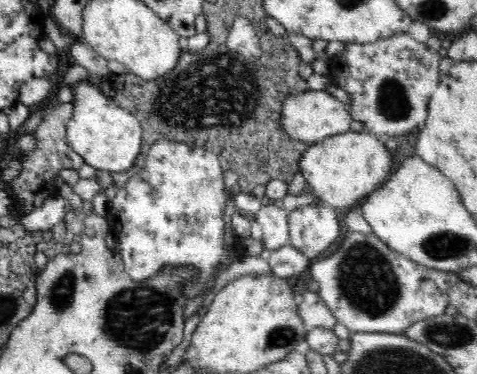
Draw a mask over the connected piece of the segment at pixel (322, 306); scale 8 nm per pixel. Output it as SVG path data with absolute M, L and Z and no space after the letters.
M305 291L301 294L298 315L309 329L321 327L332 330L338 323L329 307L316 292Z

